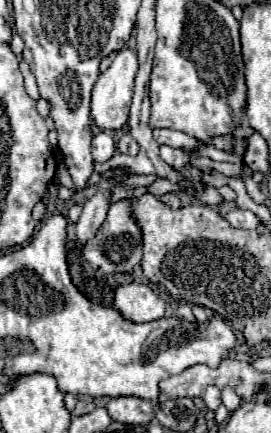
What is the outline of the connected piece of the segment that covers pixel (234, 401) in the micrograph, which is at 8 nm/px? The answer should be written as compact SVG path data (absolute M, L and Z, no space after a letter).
M232 388L222 390L222 404L228 408L228 412L234 412L240 406L240 398L234 394Z

